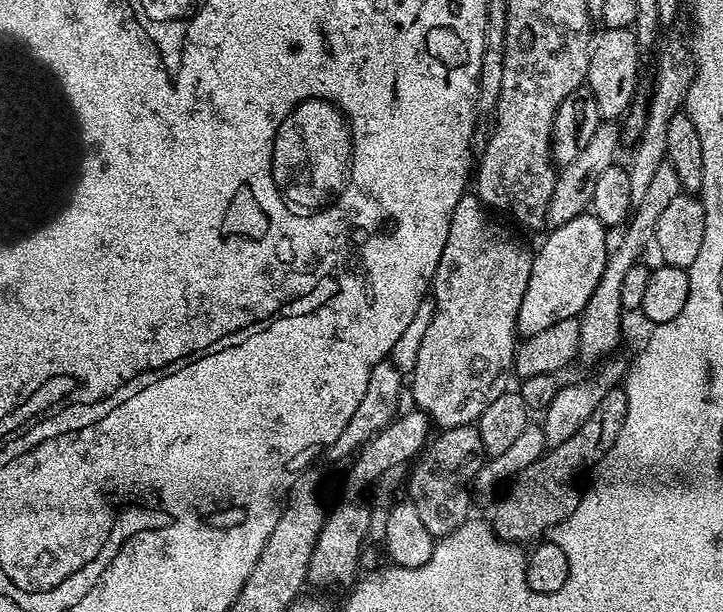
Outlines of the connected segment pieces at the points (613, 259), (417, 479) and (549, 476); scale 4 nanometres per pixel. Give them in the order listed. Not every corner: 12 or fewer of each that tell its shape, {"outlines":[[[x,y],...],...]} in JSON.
{"outlines":[[[658,166],[578,319],[579,359],[613,355],[622,274],[651,245],[658,217],[682,189]],[[478,427],[443,429],[407,495],[434,538],[469,519],[486,453]],[[604,393],[562,446],[503,489],[490,523],[521,546],[578,506],[568,488],[614,446],[626,394]]]}

